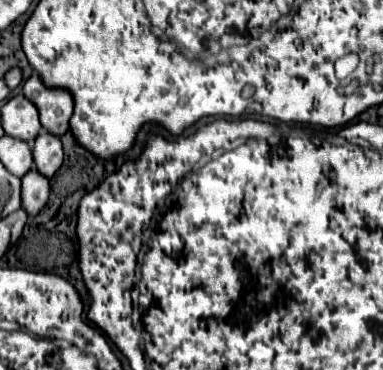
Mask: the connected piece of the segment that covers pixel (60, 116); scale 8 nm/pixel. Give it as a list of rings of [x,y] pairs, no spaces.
[[[33,74],[23,84],[23,96],[35,104],[39,110],[41,126],[53,134],[63,136],[69,130],[69,118],[73,114],[71,106],[71,94],[61,88],[45,88],[37,74]]]

